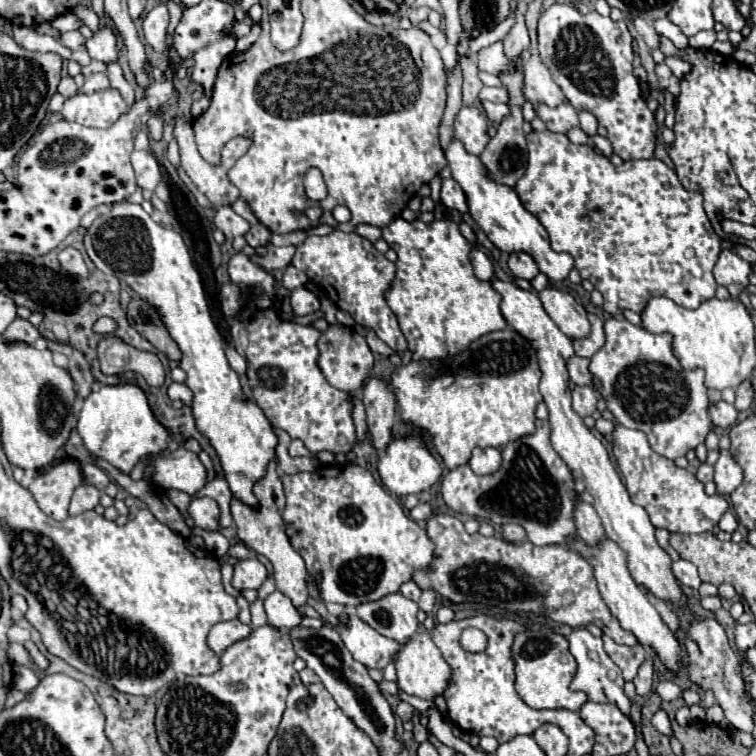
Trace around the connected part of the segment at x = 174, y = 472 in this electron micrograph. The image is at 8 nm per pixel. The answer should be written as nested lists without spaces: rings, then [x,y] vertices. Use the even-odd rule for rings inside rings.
[[[179,446],[175,452],[159,456],[153,460],[153,474],[149,482],[161,486],[163,490],[179,490],[193,496],[197,490],[205,486],[207,470],[199,462],[197,454]]]

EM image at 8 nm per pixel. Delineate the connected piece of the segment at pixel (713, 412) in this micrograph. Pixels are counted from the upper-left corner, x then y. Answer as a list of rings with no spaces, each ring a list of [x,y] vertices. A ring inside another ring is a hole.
[[[719,400],[719,402],[709,406],[709,418],[711,418],[715,428],[725,430],[725,428],[731,428],[737,422],[737,410],[731,404]]]

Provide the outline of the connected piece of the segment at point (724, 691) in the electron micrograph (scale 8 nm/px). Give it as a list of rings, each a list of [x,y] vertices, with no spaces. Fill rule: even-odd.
[[[705,618],[705,620],[693,620],[689,628],[685,630],[685,654],[687,654],[687,674],[693,684],[697,684],[701,690],[711,690],[717,704],[723,708],[725,718],[729,720],[731,726],[743,732],[753,730],[753,706],[749,704],[741,674],[739,674],[739,660],[733,648],[729,646],[729,640],[725,636],[723,626],[715,618]]]

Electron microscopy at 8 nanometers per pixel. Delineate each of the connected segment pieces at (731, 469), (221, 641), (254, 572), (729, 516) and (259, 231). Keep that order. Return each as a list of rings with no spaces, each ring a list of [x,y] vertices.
[[[727,450],[721,452],[717,464],[715,464],[715,484],[717,494],[729,496],[743,480],[743,470],[737,466],[737,462],[731,458]]]
[[[229,620],[229,622],[219,622],[211,628],[209,636],[207,636],[207,646],[215,652],[221,654],[225,648],[229,648],[231,644],[247,638],[251,634],[251,626],[239,622],[239,620]]]
[[[257,558],[239,560],[233,566],[233,570],[235,570],[233,572],[233,586],[237,590],[247,590],[247,588],[259,590],[259,586],[267,580],[267,570]]]
[[[727,510],[727,512],[723,514],[723,518],[721,518],[721,522],[719,522],[719,528],[725,530],[725,532],[729,532],[729,534],[733,534],[733,532],[737,530],[737,518],[735,518],[735,514],[733,514],[731,510]]]
[[[260,223],[252,225],[251,229],[245,235],[246,241],[251,243],[251,247],[254,249],[258,246],[265,247],[270,238],[271,232]]]

